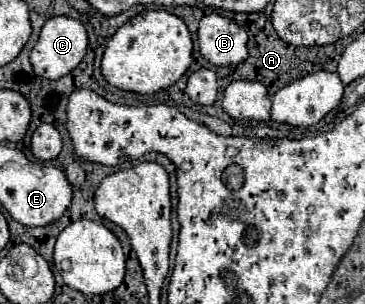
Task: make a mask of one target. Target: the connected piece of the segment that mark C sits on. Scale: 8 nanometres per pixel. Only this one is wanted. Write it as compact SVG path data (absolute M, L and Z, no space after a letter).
M56 16L56 18L50 18L42 26L40 38L30 52L30 64L38 76L46 80L58 80L70 74L82 62L86 54L86 46L88 46L88 36L86 36L86 28L82 26L82 22L68 18L68 16Z

